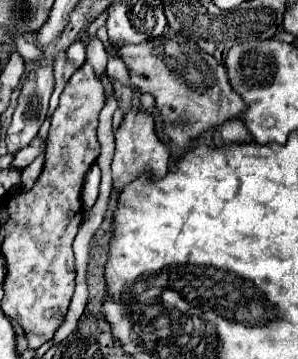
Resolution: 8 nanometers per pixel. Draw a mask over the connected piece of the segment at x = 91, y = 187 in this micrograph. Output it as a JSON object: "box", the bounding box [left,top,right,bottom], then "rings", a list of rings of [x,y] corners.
{"box":[81,164,101,210],"rings":[[[93,164],[85,176],[85,184],[81,190],[81,202],[83,202],[83,210],[91,210],[97,202],[99,196],[99,182],[101,182],[101,170],[97,164]]]}

